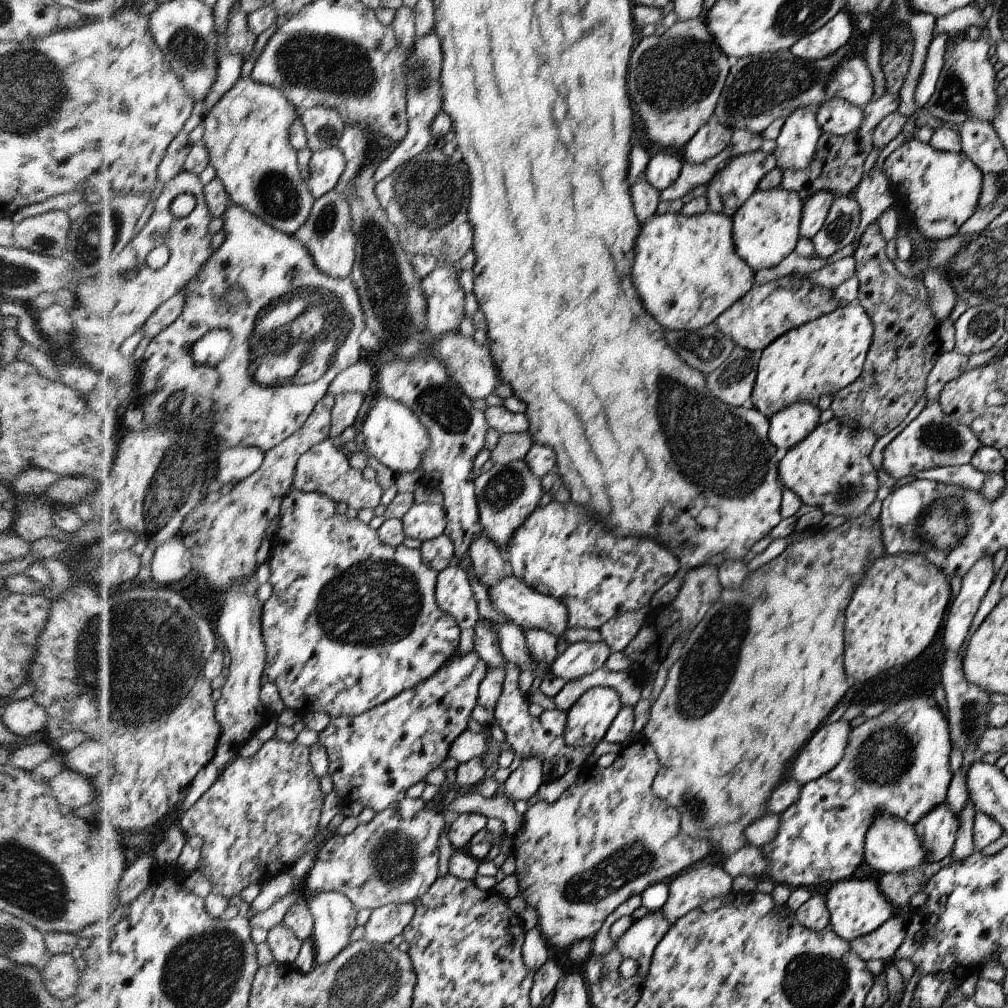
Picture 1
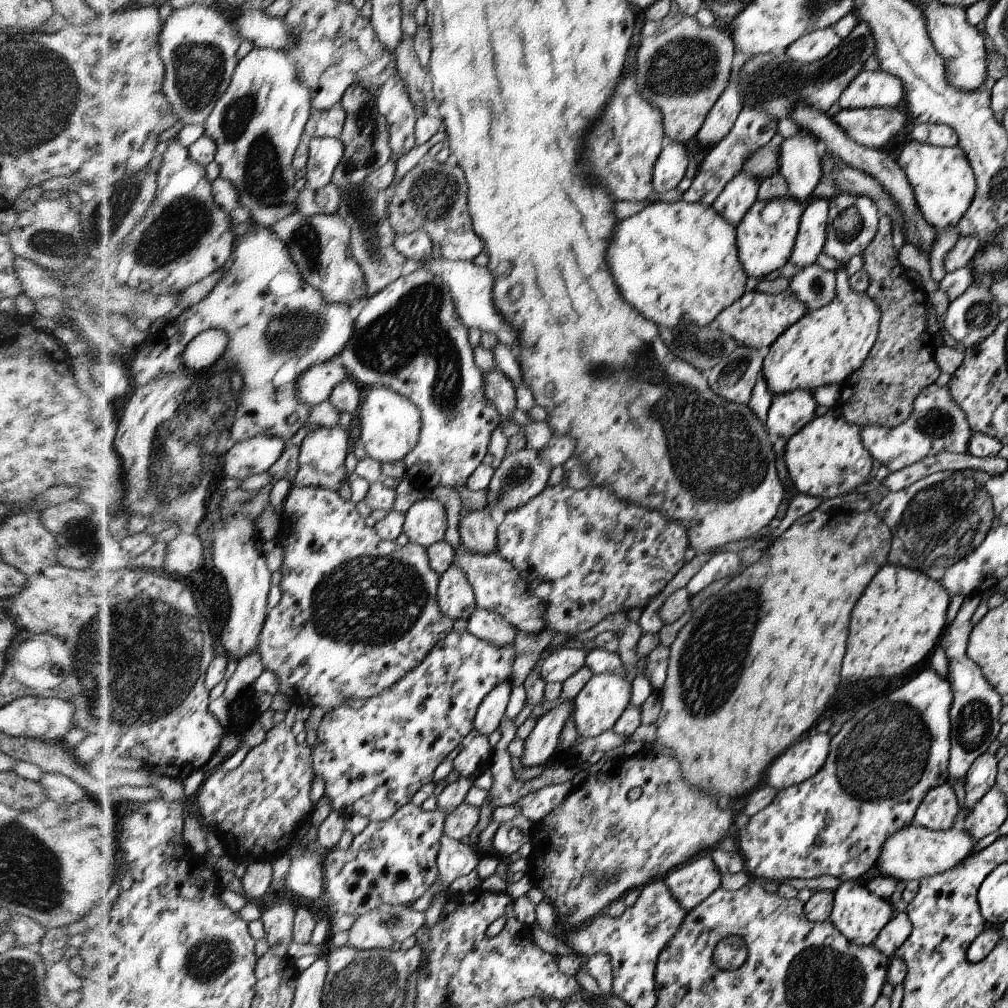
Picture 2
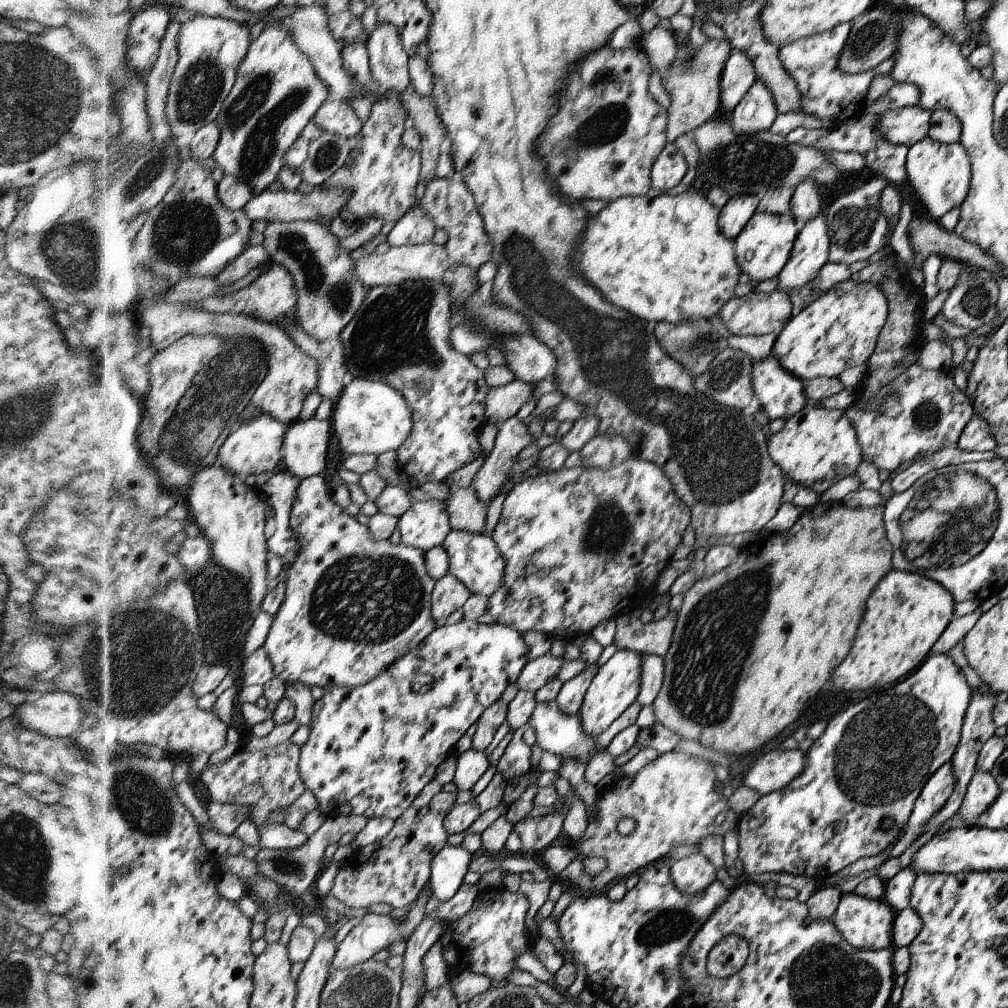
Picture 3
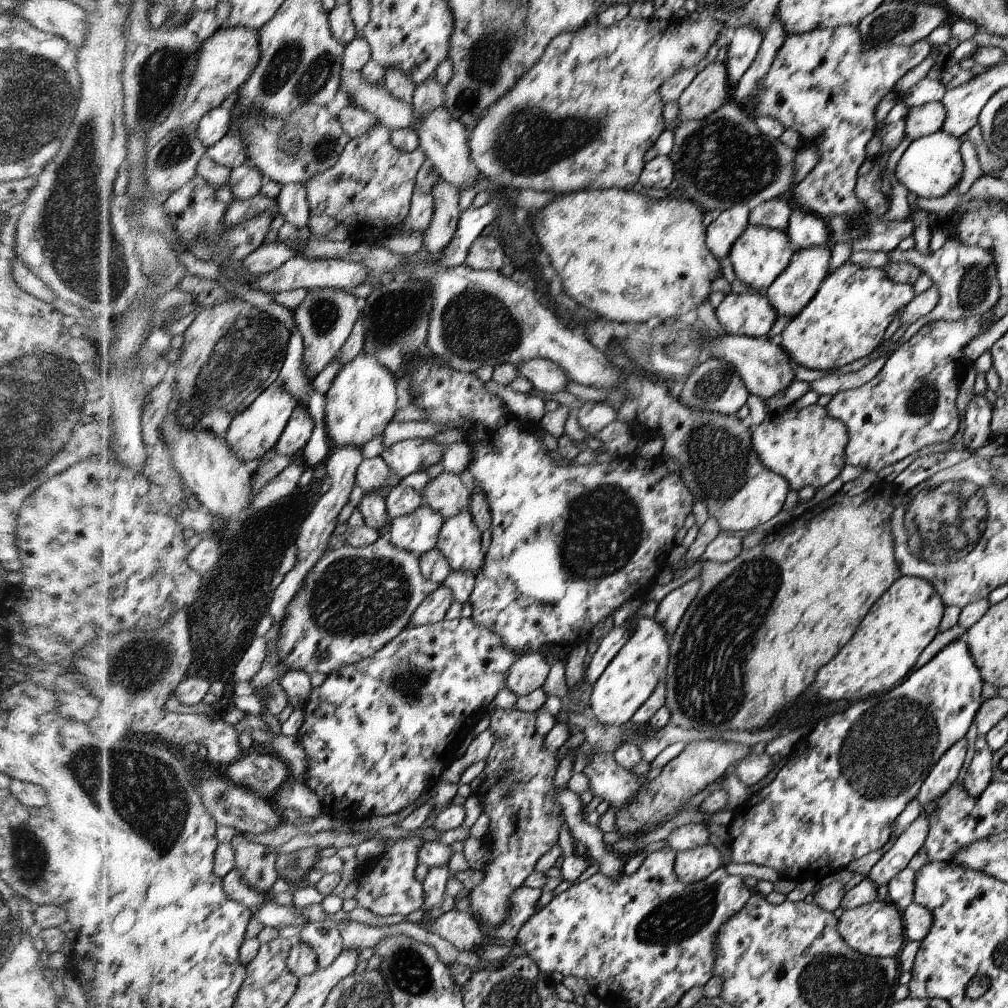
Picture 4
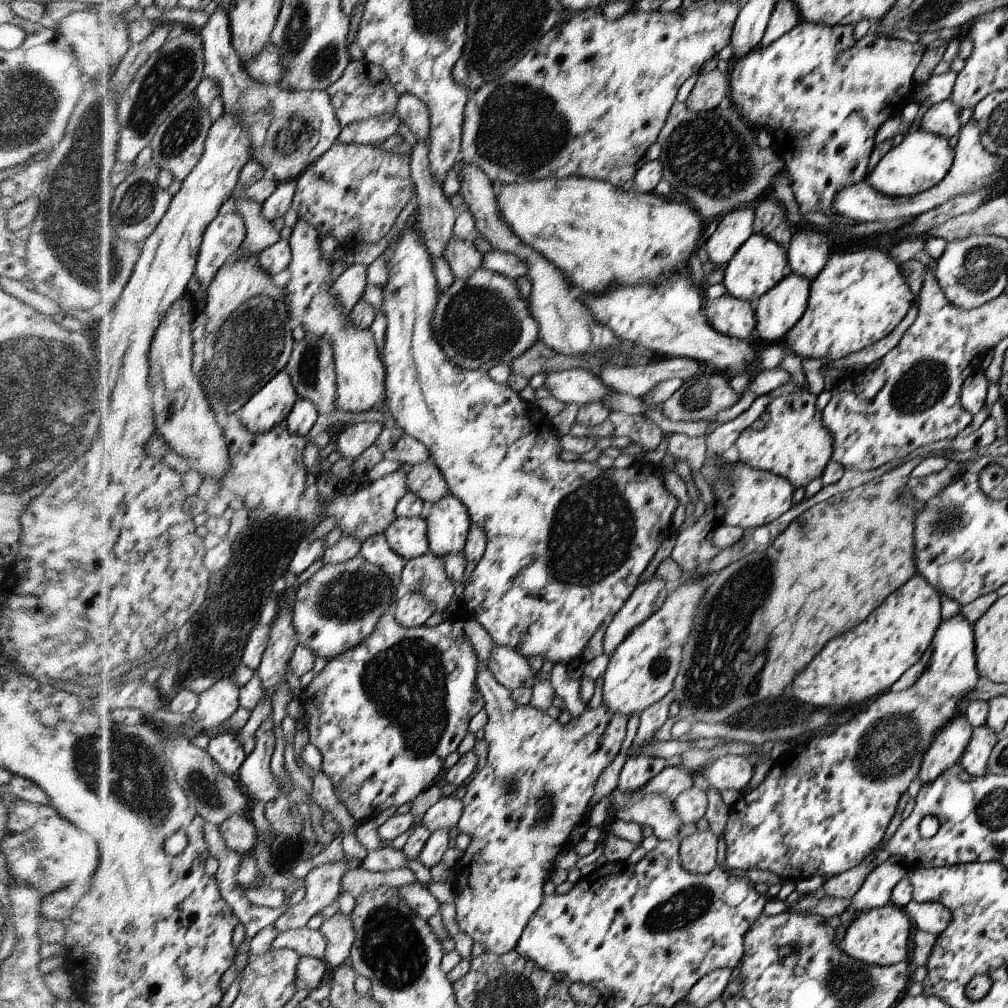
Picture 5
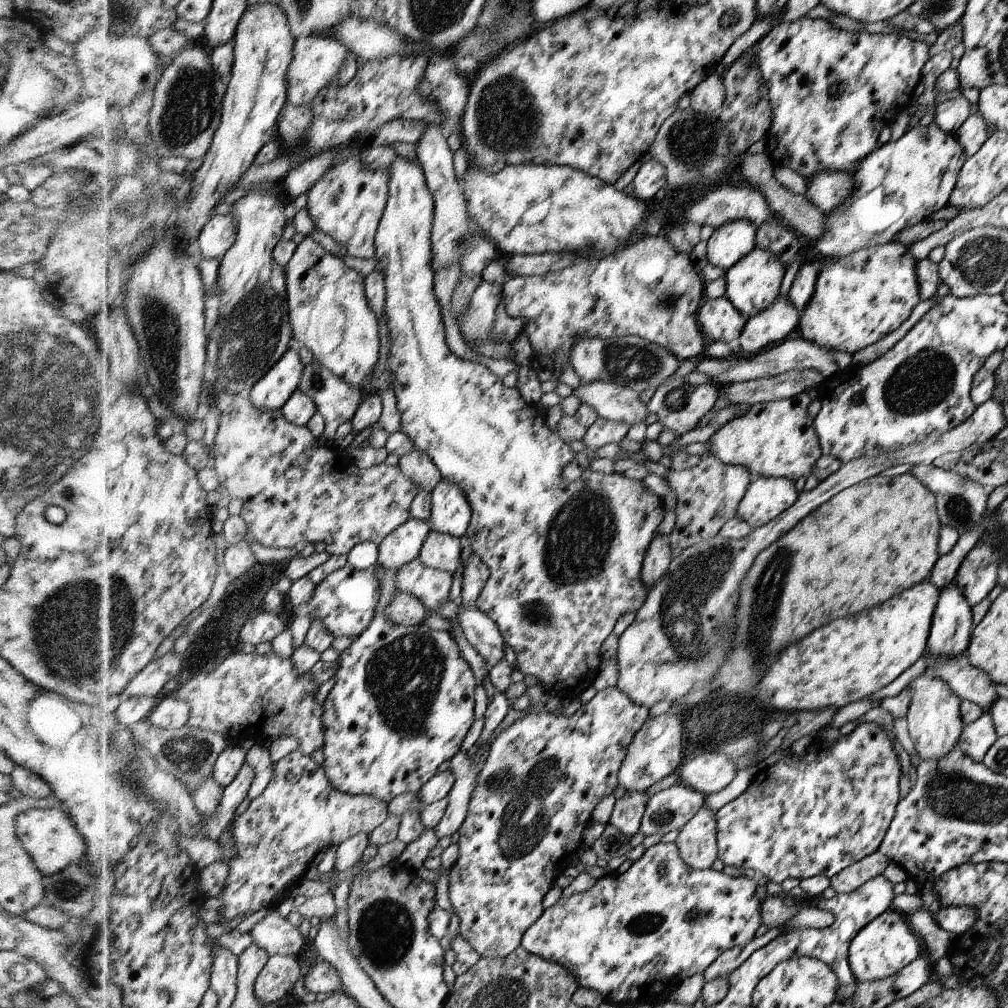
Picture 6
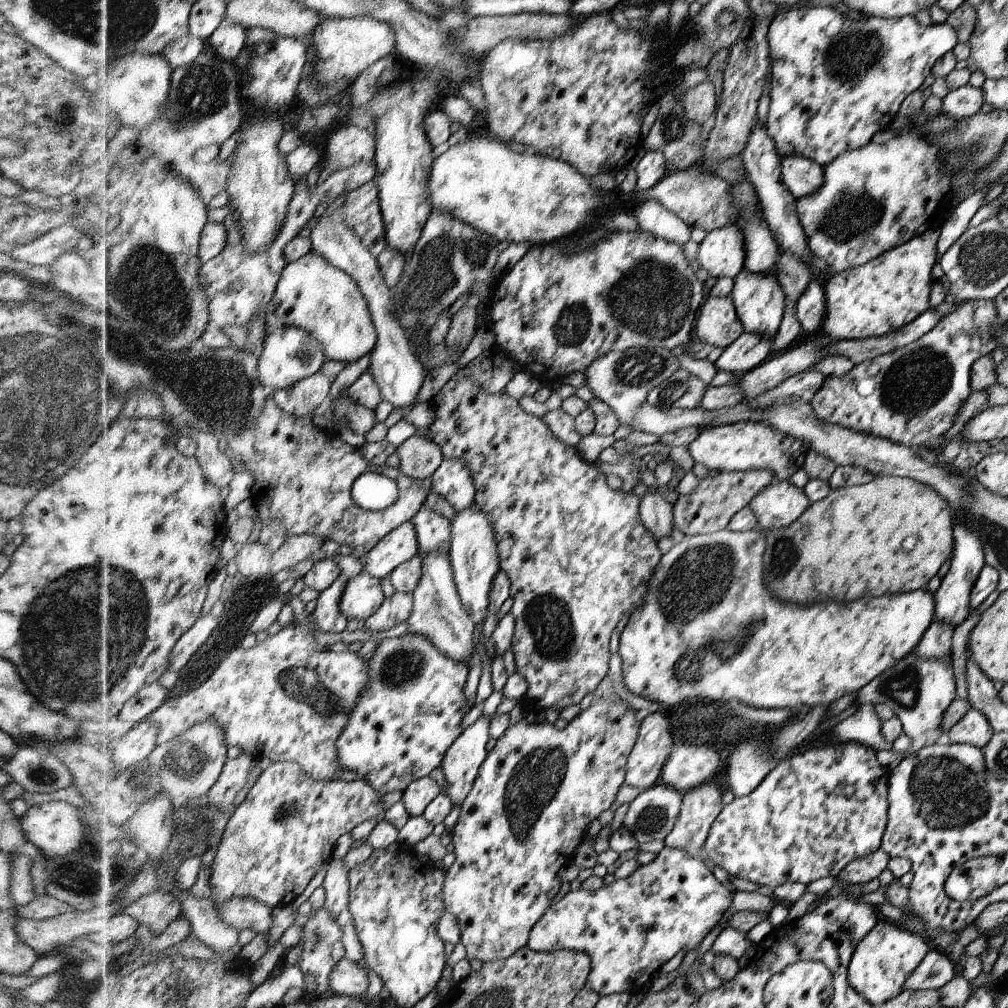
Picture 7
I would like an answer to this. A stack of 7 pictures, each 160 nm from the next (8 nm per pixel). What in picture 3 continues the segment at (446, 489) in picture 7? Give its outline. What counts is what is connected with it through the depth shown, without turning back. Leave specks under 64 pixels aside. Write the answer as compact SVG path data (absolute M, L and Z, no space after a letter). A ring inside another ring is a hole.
M451 531L442 545L450 558L449 572L468 587L470 594L490 598L503 588L507 562L504 560L495 539L492 538L492 534Z

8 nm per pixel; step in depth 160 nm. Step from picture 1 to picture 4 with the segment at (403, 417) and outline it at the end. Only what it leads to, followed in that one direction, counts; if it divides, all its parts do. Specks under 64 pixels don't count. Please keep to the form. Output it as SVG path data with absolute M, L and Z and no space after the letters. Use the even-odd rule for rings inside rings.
M361 353L335 377L327 396L327 420L323 431L338 448L364 448L386 430L396 412L396 380L373 354Z

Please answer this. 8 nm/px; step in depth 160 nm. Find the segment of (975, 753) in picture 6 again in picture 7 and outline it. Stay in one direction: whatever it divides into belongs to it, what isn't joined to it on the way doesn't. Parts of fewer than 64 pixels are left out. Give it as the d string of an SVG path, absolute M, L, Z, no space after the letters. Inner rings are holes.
M973 707L947 732L952 743L970 744L982 749L995 737L990 719Z

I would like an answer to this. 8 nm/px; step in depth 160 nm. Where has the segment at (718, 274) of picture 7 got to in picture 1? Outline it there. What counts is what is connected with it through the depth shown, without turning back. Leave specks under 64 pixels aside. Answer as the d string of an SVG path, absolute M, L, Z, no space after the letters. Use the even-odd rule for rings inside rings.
M761 150L750 152L750 154L740 154L732 158L718 174L716 174L707 185L708 211L716 212L729 217L734 216L740 208L758 190L760 180L776 167L774 154L765 154Z

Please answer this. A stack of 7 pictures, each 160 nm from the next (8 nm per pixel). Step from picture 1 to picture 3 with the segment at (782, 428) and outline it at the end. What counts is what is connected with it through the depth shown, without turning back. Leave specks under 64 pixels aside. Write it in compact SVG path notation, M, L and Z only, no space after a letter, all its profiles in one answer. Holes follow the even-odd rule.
M772 354L765 361L753 362L753 387L755 402L769 420L789 419L806 404L802 379L786 369L782 372L780 363Z

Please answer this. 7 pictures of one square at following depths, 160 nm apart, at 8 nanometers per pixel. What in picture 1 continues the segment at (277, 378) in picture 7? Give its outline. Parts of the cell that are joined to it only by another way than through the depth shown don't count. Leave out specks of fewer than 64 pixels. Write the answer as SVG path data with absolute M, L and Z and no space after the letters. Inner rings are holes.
M244 445L222 450L217 464L216 480L222 484L237 485L262 468L267 452Z

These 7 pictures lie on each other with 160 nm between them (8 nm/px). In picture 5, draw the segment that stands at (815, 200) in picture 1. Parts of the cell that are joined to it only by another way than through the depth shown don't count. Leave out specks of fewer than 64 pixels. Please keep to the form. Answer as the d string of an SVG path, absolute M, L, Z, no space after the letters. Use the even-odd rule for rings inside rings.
M790 272L775 289L764 294L754 307L756 317L754 340L763 342L765 345L784 343L786 334L798 324L806 311L810 297L810 284L808 278L804 278L796 272Z

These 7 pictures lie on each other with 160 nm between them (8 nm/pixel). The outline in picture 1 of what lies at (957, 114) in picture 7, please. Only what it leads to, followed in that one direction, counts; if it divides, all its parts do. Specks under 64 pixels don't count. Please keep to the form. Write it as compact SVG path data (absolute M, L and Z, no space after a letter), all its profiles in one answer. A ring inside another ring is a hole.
M826 99L815 114L818 127L822 132L846 136L860 127L864 109L853 106L840 99Z

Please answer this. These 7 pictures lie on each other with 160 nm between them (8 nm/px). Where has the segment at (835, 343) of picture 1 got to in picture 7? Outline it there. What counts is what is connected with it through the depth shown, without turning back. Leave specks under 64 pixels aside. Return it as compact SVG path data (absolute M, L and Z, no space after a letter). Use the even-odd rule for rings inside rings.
M940 229L927 233L880 254L867 264L844 272L831 273L824 297L826 318L822 324L823 335L840 340L878 338L911 324L930 307L934 266L939 264Z

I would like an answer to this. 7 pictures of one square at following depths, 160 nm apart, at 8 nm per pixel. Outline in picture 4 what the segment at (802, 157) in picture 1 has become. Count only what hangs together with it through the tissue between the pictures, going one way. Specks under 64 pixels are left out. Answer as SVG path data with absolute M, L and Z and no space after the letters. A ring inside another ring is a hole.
M793 205L787 233L794 250L804 247L828 247L832 245L827 222L816 213L811 213Z

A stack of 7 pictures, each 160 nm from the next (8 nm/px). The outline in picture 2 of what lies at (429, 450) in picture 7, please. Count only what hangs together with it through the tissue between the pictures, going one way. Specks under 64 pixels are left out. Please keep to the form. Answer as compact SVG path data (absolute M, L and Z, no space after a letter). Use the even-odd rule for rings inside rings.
M464 502L463 510L458 524L460 542L466 550L476 552L476 554L492 554L497 551L496 538L498 527L492 520L488 509L478 510L468 514Z

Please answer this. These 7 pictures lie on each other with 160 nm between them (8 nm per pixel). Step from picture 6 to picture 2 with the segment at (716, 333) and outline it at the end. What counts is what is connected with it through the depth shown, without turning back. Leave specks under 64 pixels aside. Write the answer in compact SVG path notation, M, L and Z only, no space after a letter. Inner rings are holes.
M788 290L777 295L753 291L745 293L735 305L728 306L715 319L715 325L726 335L734 338L738 346L769 348L796 322L799 322L807 312L807 306L804 306L804 303L796 298L796 294L792 294Z

